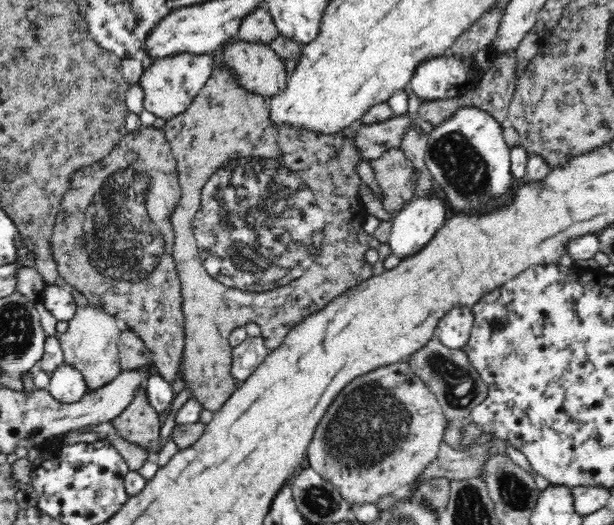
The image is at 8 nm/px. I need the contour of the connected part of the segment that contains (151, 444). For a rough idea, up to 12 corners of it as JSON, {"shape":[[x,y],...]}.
{"shape":[[145,386],[112,423],[123,439],[156,460],[163,447],[159,414]]}

